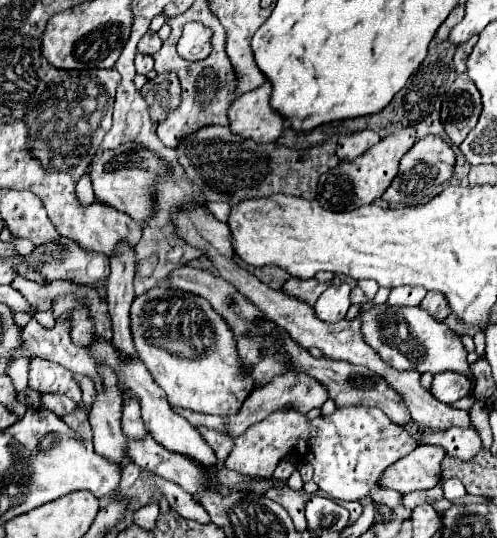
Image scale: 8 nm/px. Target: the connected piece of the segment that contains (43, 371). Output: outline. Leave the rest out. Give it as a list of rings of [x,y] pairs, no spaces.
[[[33,358],[31,360],[31,370],[29,370],[29,388],[37,390],[41,394],[45,392],[55,392],[55,394],[65,394],[77,404],[81,402],[81,388],[71,376],[71,372],[55,362],[43,360],[43,358]]]

